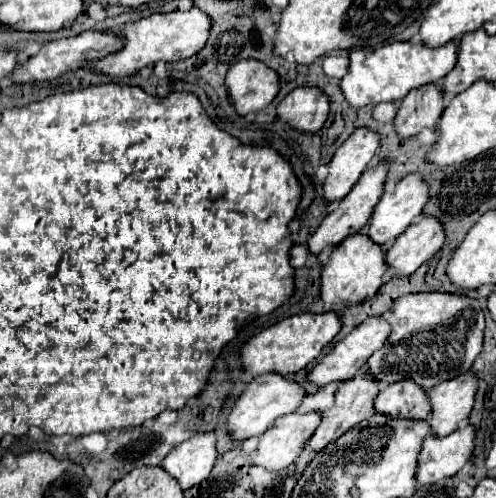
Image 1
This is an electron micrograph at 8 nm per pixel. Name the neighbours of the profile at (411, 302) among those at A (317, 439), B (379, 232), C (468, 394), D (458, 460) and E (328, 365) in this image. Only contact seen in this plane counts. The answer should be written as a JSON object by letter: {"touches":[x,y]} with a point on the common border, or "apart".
{"A":{"touches":[370,379]},"B":"apart","C":{"touches":[447,380]},"D":"apart","E":{"touches":[383,342]}}

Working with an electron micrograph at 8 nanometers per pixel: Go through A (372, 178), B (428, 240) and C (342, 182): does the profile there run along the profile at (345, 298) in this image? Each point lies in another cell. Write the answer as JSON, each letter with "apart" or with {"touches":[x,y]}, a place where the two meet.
{"A":{"touches":[349,236]},"B":{"touches":[384,259]},"C":"apart"}

